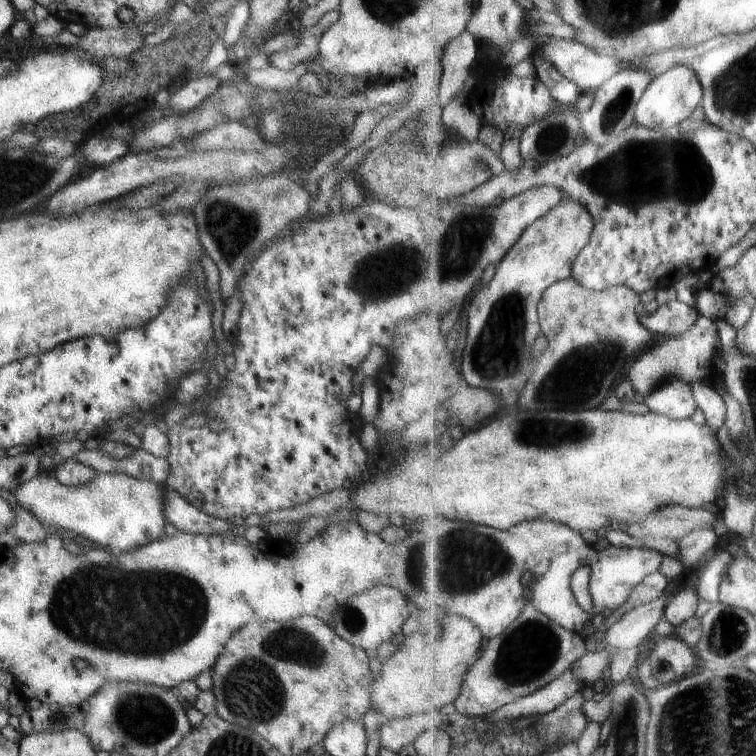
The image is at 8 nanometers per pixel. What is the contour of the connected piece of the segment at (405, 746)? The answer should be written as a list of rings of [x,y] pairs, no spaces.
[[[427,714],[421,717],[409,717],[404,719],[391,719],[380,726],[378,738],[380,748],[408,755],[416,741],[416,738],[426,730],[443,728],[443,714]]]

